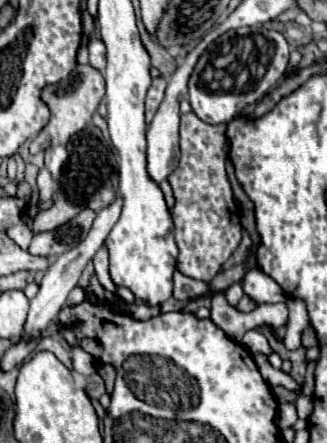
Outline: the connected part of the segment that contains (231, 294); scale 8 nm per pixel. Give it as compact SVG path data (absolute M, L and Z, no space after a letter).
M237 282L237 284L231 284L231 286L225 290L225 298L227 298L227 302L229 302L231 306L237 306L237 302L241 300L241 296L243 296L243 288L241 288L239 282Z

